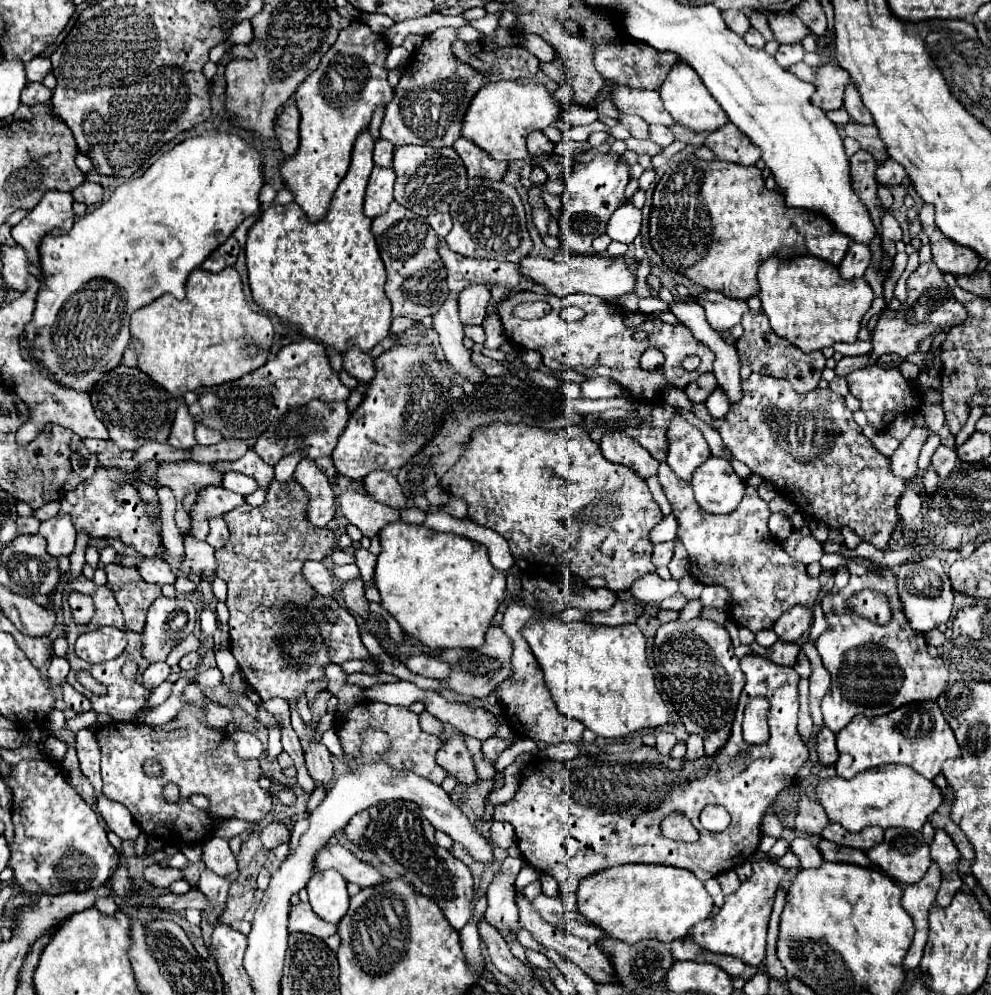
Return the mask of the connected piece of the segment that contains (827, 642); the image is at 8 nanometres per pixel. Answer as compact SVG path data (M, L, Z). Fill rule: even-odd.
M849 563L849 573L851 579L847 583L847 587L843 587L839 593L827 593L821 601L821 609L823 615L827 619L827 623L831 625L829 631L821 633L819 639L815 641L815 647L819 651L819 657L825 665L825 669L831 673L831 687L827 691L827 695L821 701L821 713L823 713L823 723L825 727L829 727L833 733L839 733L855 715L865 715L865 717L875 717L875 715L885 715L897 707L903 707L907 703L915 703L915 701L935 701L941 691L945 689L945 681L949 677L949 671L945 669L941 657L933 659L927 653L927 643L925 637L921 633L915 633L903 611L899 609L899 595L897 595L897 585L895 585L895 575L885 571L881 577L869 573L863 565L857 563ZM865 589L873 589L883 593L889 599L891 605L891 621L887 625L875 625L873 621L857 615L855 611L851 611L847 607L849 599Z

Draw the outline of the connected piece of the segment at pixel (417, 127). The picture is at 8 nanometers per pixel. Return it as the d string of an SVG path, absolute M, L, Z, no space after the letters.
M443 27L427 35L421 47L413 53L411 65L403 71L401 81L395 87L395 97L387 105L385 119L379 129L381 139L391 141L395 147L415 143L441 149L451 147L461 137L463 115L485 81L481 81L481 73L451 55L451 43L455 39L457 29Z

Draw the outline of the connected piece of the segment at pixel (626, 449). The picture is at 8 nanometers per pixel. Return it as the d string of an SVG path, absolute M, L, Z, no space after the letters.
M611 429L601 439L601 453L607 461L619 463L635 471L641 479L649 479L657 475L659 461L637 441L629 439L619 429Z

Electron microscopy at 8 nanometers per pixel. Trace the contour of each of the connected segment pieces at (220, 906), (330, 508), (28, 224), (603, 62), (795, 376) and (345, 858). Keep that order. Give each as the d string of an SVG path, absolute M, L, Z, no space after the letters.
M205 869L201 873L201 879L199 879L199 885L197 889L207 897L209 901L209 907L201 913L201 929L203 929L203 941L205 941L205 947L207 951L211 951L211 935L213 935L213 929L215 925L219 923L219 917L221 913L225 911L225 903L227 903L227 891L229 891L229 885L237 879L239 873L233 873L229 877L219 877L215 875L211 869Z
M301 459L293 477L309 495L307 519L315 527L327 527L327 523L335 515L337 501L335 501L335 491L331 489L325 473L321 473L321 469L317 469L317 465L313 465L313 461Z
M47 191L37 207L13 227L13 239L25 249L29 261L39 267L39 241L53 229L71 229L75 221L73 195L61 191Z
M627 41L621 45L595 45L595 67L603 77L607 77L613 85L629 85L633 89L653 89L659 91L663 81L667 79L673 65L677 65L681 57L677 53L661 53L653 47L637 41Z
M745 313L741 325L743 325L745 333L743 333L743 337L739 337L735 341L735 349L739 353L741 365L751 367L753 373L765 373L769 377L787 379L787 381L791 381L791 385L797 393L809 393L809 391L817 389L821 373L825 369L825 357L821 351L805 355L795 345L789 345L789 341L785 341L783 337L777 337L777 333L773 333L773 329L769 329L769 319L765 317L765 313Z
M325 845L321 847L315 857L313 857L313 873L325 871L325 869L335 869L343 875L345 881L349 883L357 883L359 887L373 887L377 885L381 879L385 879L383 875L379 875L377 869L373 869L371 865L359 861L353 853L349 853L343 845Z

